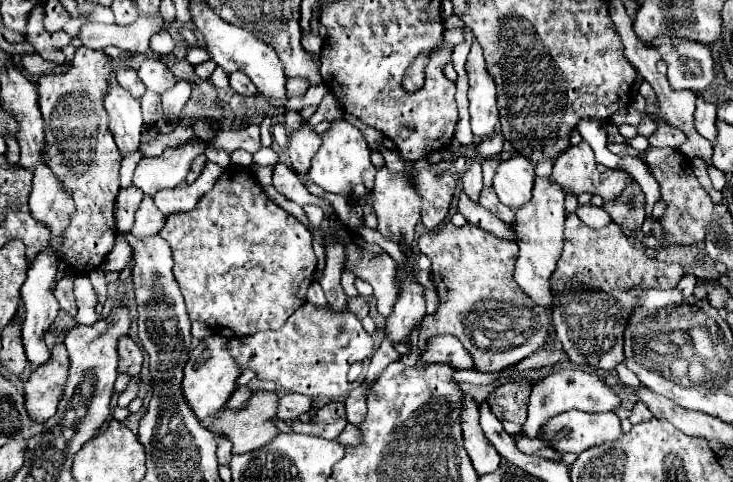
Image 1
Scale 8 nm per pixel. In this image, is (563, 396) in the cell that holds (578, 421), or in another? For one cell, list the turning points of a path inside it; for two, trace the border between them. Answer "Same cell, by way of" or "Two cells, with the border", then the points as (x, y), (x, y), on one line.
Two cells, with the border (539, 436), (542, 425), (545, 425), (551, 418), (569, 410), (580, 410), (589, 414), (615, 413)

